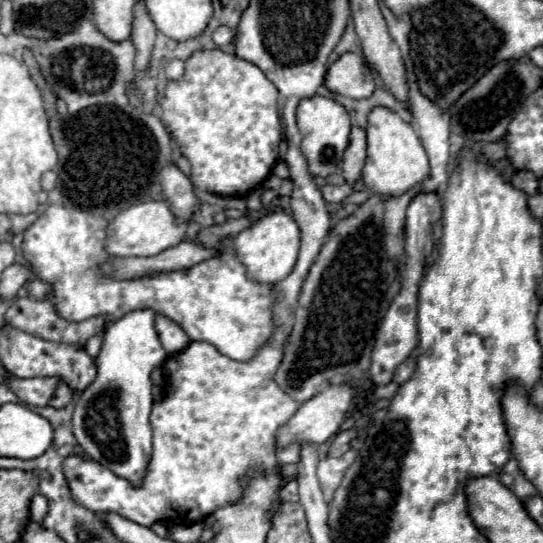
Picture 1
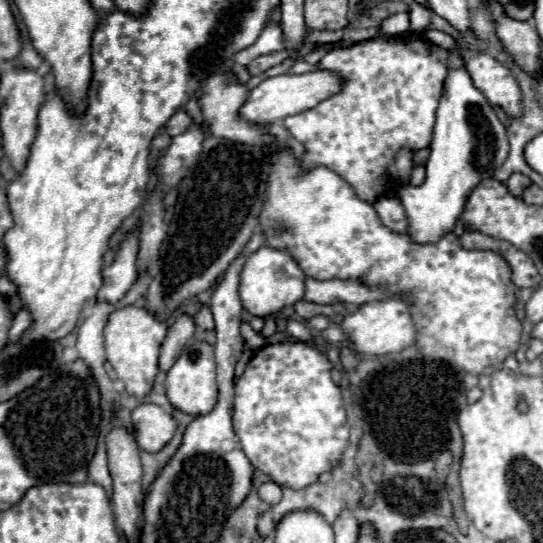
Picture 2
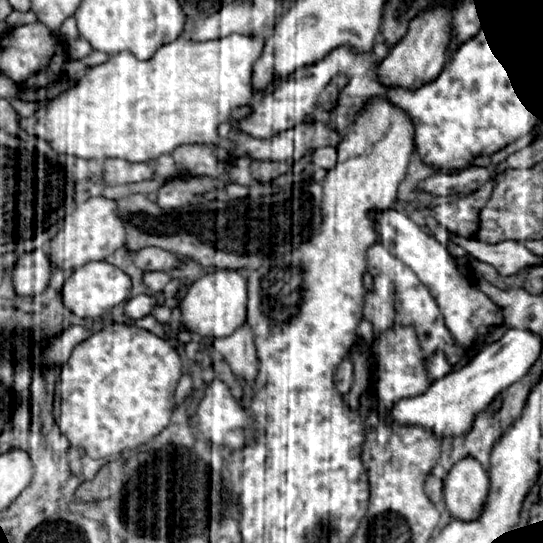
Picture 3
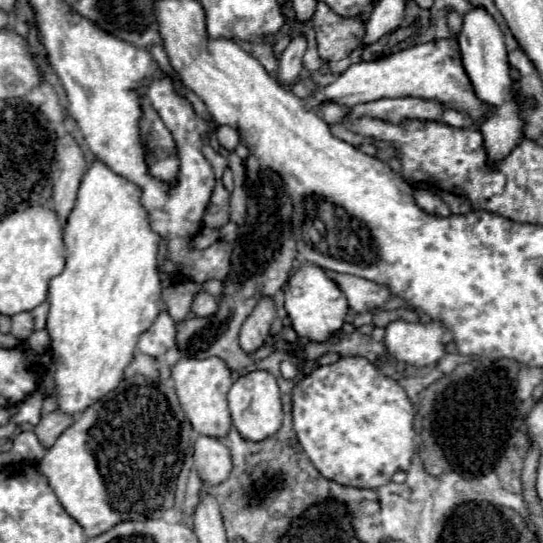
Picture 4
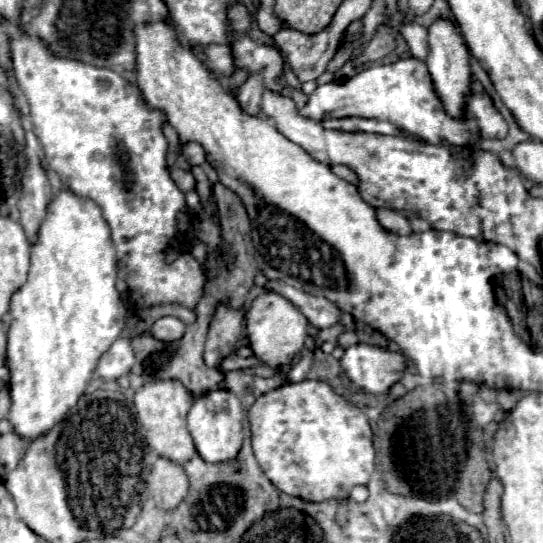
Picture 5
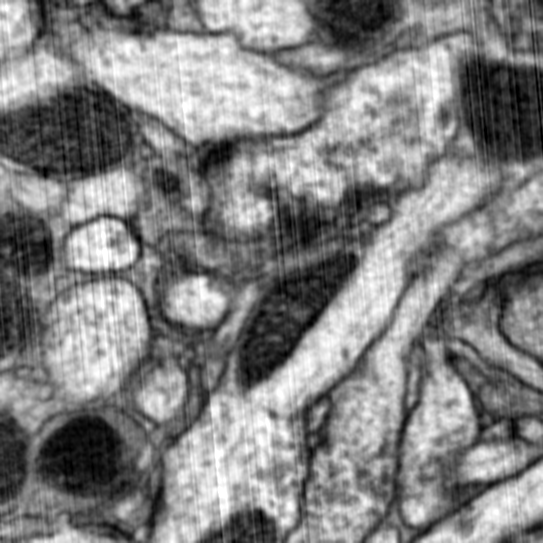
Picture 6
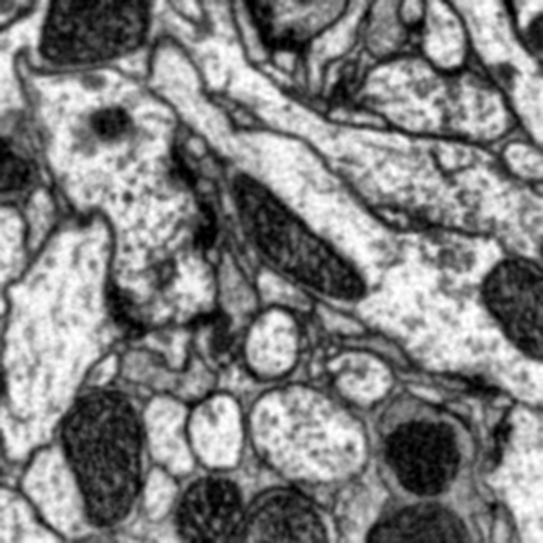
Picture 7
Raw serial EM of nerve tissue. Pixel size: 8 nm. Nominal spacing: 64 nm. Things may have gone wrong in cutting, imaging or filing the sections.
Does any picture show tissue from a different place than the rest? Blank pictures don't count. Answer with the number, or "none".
none

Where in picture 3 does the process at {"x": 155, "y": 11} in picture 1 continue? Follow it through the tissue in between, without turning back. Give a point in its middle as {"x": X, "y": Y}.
{"x": 5, "y": 477}

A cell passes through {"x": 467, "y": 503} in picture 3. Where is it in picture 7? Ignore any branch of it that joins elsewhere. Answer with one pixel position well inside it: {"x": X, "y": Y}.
{"x": 525, "y": 160}

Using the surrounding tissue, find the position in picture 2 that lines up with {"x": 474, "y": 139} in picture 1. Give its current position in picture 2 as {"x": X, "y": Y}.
{"x": 51, "y": 334}

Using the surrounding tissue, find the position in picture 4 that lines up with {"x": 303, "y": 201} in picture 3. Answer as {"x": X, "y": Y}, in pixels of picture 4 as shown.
{"x": 257, "y": 177}

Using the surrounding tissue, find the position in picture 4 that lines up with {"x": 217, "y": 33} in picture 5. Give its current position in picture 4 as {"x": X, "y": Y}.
{"x": 251, "y": 14}

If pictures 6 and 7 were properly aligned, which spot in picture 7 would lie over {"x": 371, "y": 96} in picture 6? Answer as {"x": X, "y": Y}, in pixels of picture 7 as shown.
{"x": 76, "y": 154}

